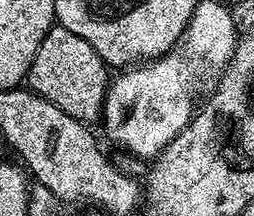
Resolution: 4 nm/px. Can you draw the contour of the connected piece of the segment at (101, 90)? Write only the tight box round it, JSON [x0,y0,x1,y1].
[25,26,109,122]

